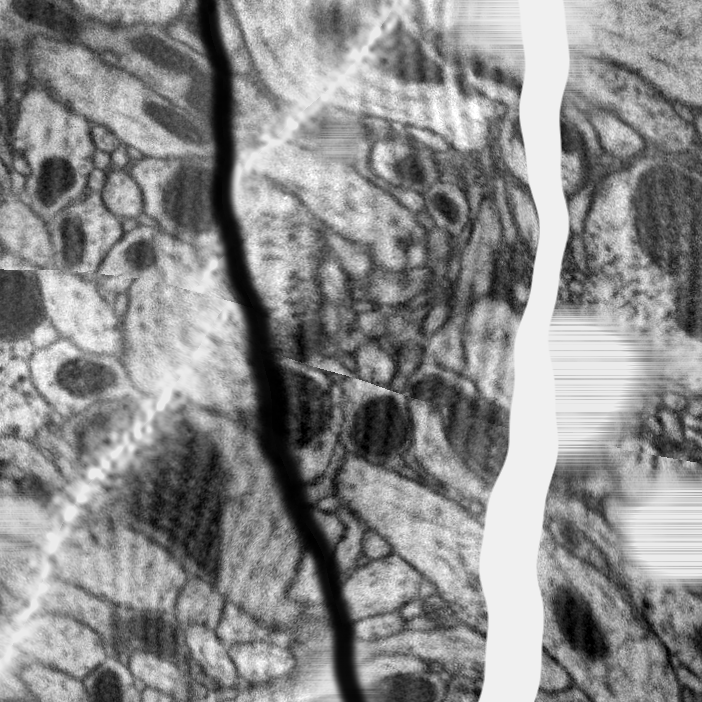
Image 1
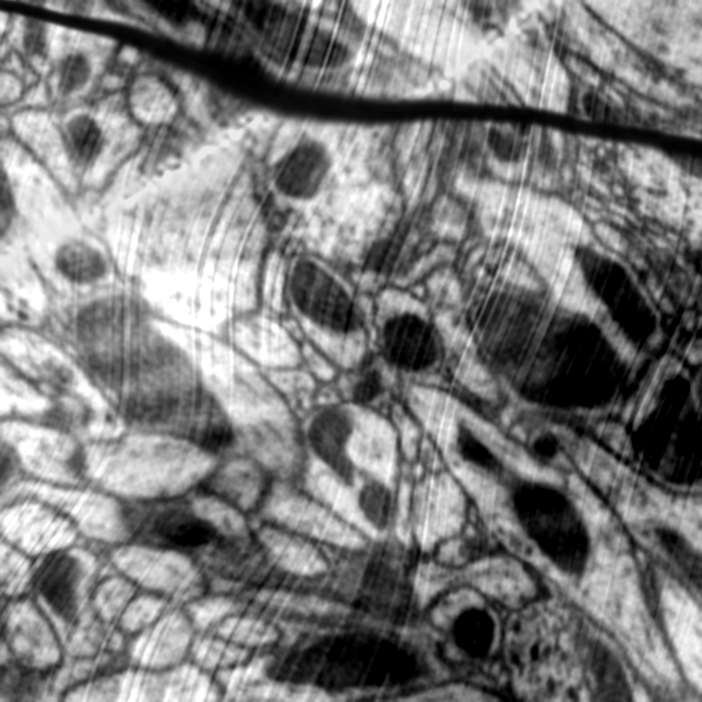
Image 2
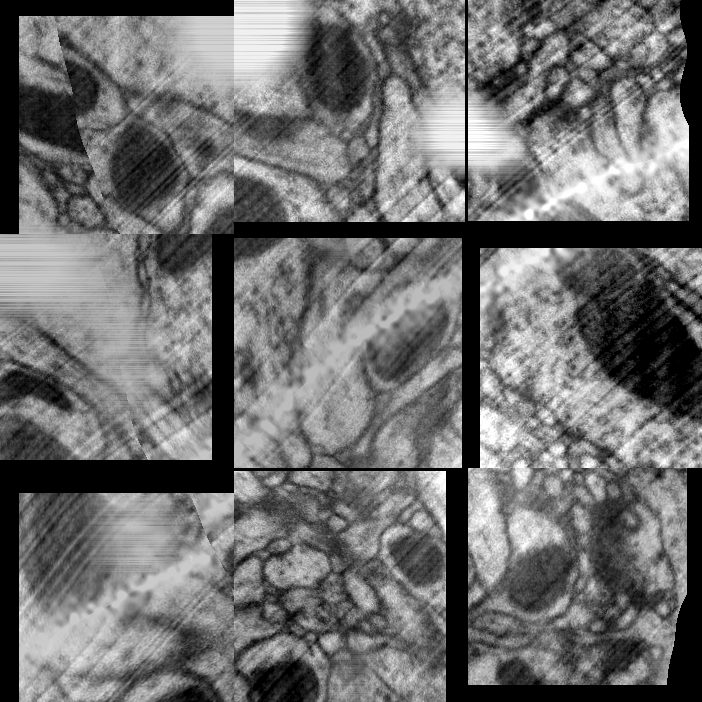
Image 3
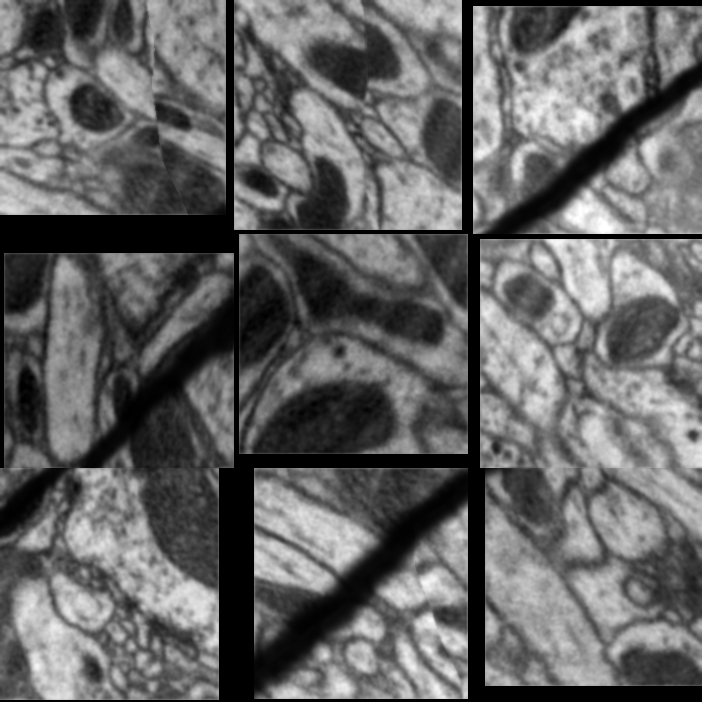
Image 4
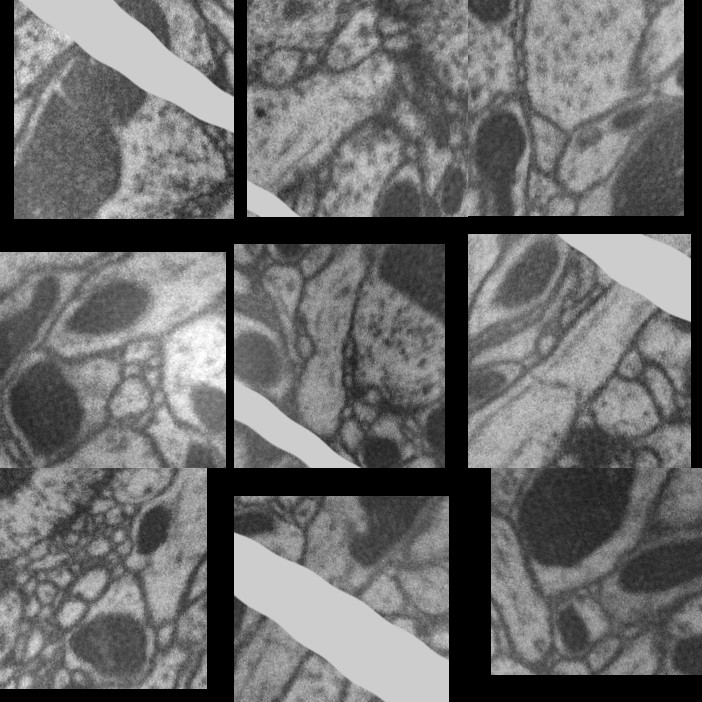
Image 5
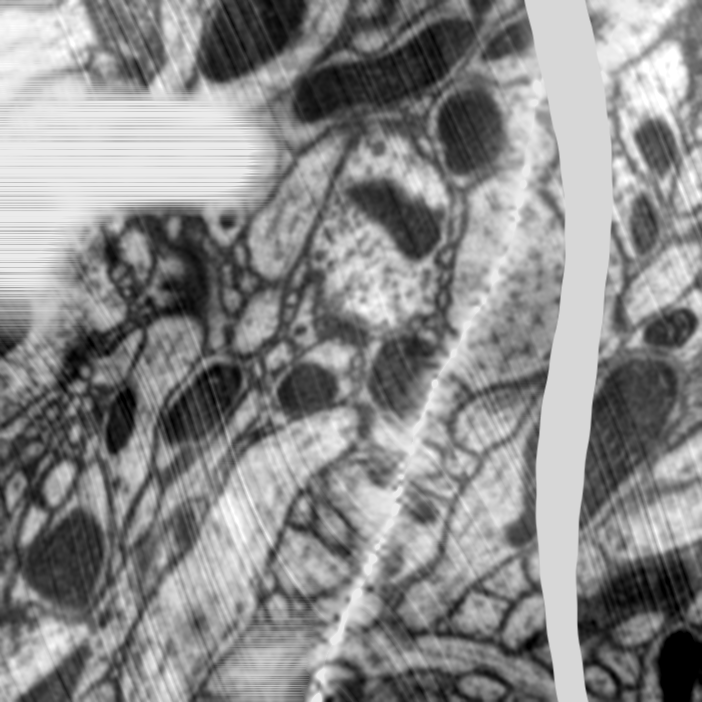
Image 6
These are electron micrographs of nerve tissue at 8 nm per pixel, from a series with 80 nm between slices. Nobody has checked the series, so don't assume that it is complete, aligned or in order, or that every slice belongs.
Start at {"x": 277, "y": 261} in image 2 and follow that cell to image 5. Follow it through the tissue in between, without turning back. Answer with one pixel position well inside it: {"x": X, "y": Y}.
{"x": 548, "y": 142}

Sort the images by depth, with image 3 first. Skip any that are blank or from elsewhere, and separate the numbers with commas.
3, 4, 5, 6, 1, 2

